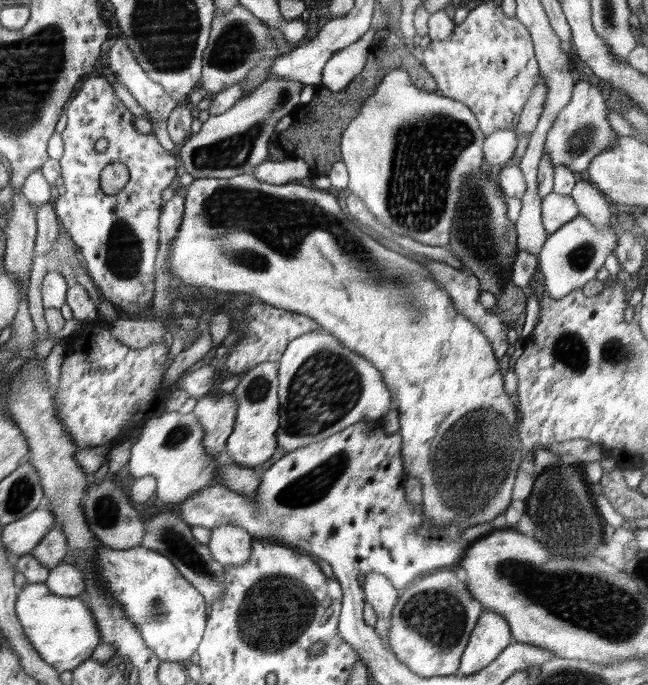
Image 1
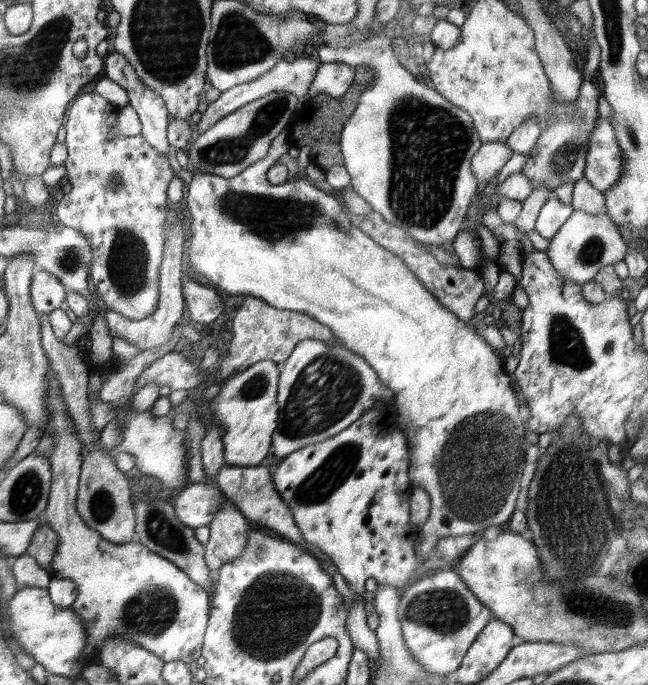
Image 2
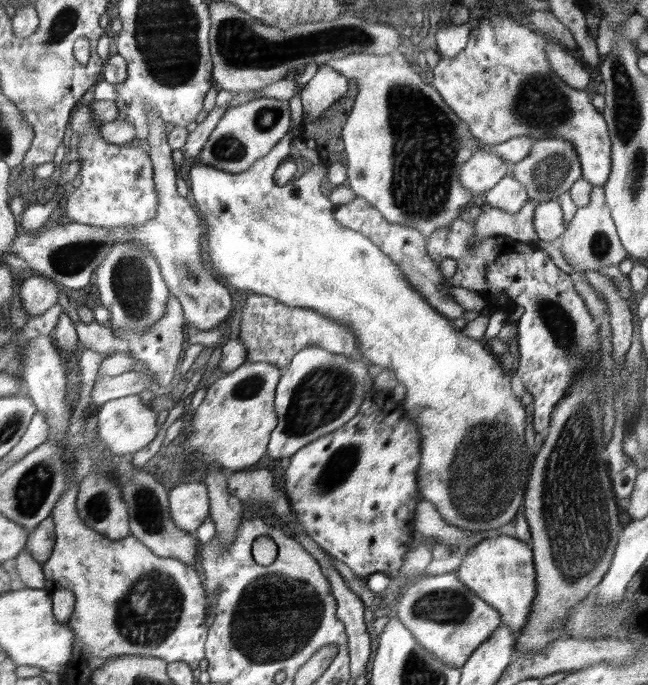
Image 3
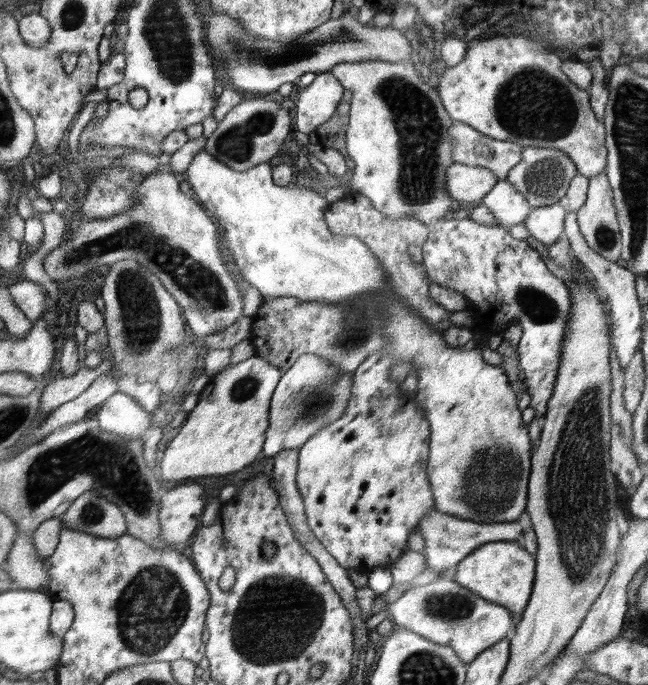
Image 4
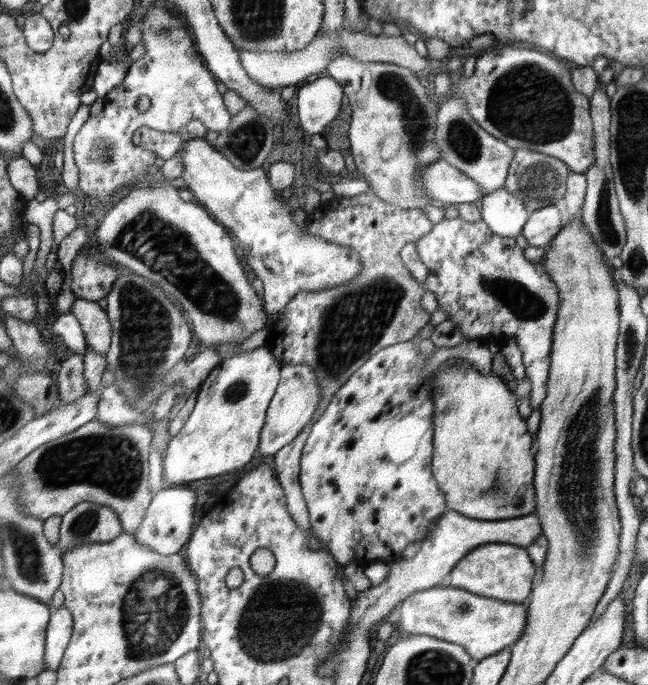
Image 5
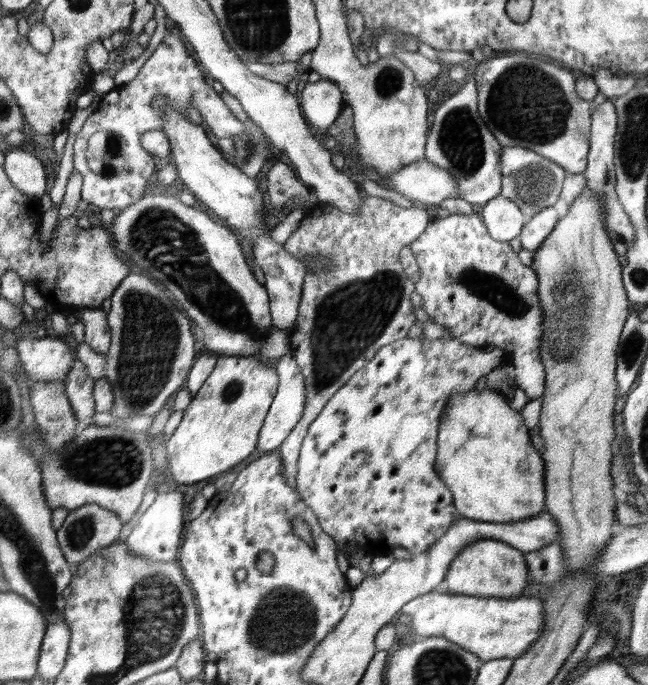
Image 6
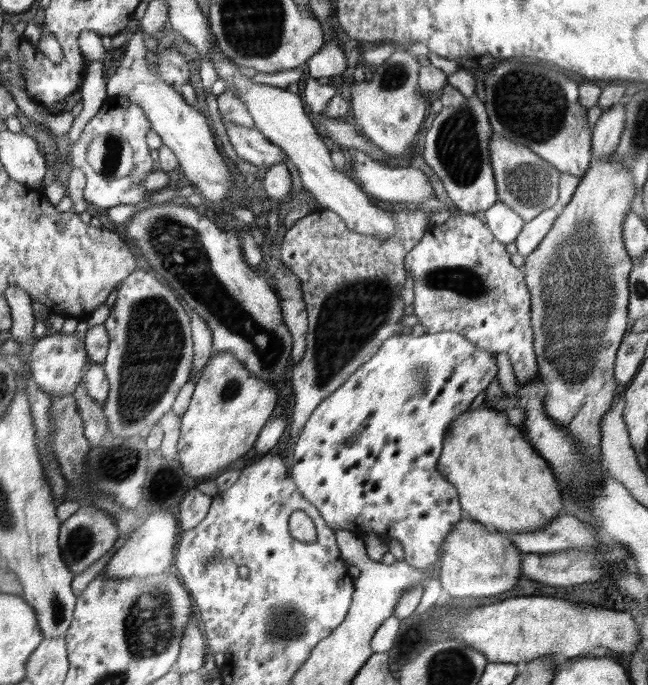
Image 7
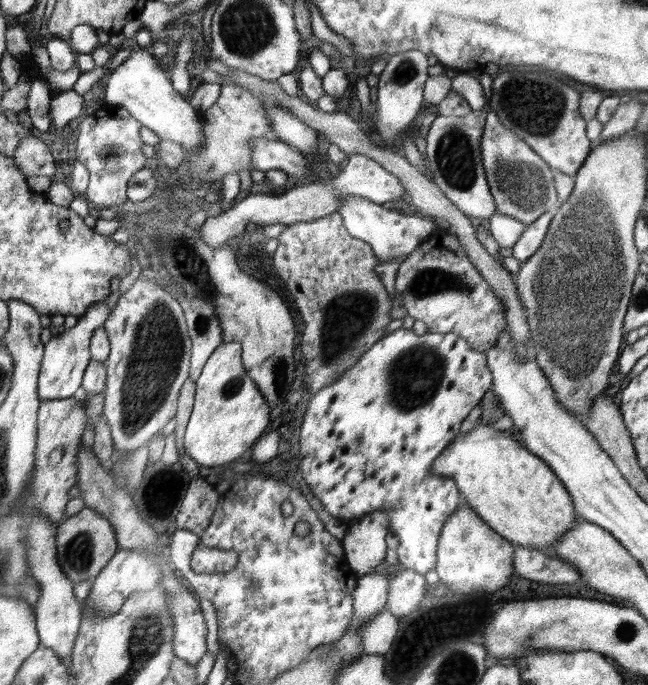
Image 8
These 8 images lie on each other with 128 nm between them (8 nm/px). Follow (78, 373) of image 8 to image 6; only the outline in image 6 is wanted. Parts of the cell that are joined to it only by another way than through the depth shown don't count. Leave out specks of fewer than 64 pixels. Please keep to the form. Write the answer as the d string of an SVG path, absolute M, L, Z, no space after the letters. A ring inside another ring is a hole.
M32 331L17 338L18 359L30 381L64 380L72 367L74 352L63 338L38 338Z

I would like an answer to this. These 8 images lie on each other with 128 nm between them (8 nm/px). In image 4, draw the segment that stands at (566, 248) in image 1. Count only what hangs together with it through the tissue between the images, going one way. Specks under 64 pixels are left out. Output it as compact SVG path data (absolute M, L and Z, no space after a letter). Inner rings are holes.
M606 174L589 179L587 200L578 209L577 222L588 248L614 263L621 258L620 228Z

